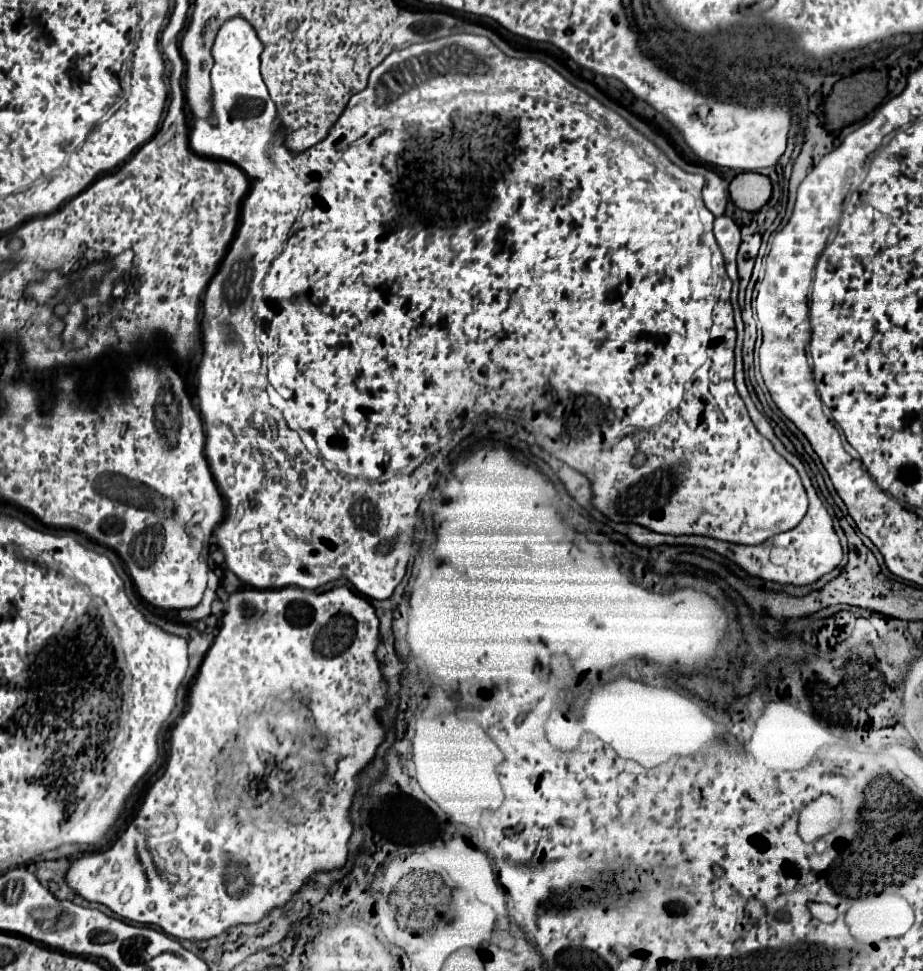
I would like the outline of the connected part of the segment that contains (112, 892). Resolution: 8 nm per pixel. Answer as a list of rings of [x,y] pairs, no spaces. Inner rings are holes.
[[[336,585],[336,587],[332,587],[330,591],[322,591],[322,593],[316,593],[316,591],[300,591],[300,589],[296,589],[296,587],[286,587],[286,589],[272,589],[272,591],[260,591],[260,589],[244,589],[244,591],[238,591],[238,593],[232,593],[230,597],[228,597],[228,605],[226,605],[226,613],[224,613],[224,617],[222,617],[222,627],[220,627],[220,633],[216,635],[216,639],[214,639],[214,643],[212,643],[212,647],[208,649],[208,653],[206,653],[206,659],[204,659],[204,663],[202,663],[202,667],[200,667],[200,673],[198,673],[198,677],[196,677],[194,681],[194,685],[192,685],[192,689],[190,689],[190,697],[188,697],[188,709],[186,709],[186,713],[176,721],[176,725],[174,725],[174,729],[172,729],[172,735],[170,735],[170,757],[168,757],[168,763],[166,763],[166,769],[164,769],[164,773],[162,773],[162,777],[158,777],[154,783],[152,783],[152,787],[146,791],[146,795],[144,795],[144,801],[142,801],[142,805],[140,805],[140,809],[138,809],[138,813],[136,813],[136,817],[131,821],[130,825],[126,829],[126,831],[118,838],[118,840],[108,849],[108,851],[102,851],[102,853],[96,853],[96,855],[84,855],[84,857],[78,857],[78,859],[74,859],[72,863],[70,863],[70,867],[68,867],[68,871],[66,871],[66,875],[64,875],[64,881],[66,881],[66,885],[76,893],[76,895],[80,895],[82,899],[86,899],[86,901],[94,901],[94,903],[102,903],[102,905],[106,905],[110,911],[114,911],[116,915],[120,915],[120,917],[124,917],[124,919],[128,919],[128,921],[136,921],[136,923],[142,923],[142,925],[156,925],[156,927],[160,927],[166,935],[172,935],[172,937],[176,937],[176,939],[188,939],[188,941],[206,941],[206,939],[212,939],[212,937],[218,937],[218,935],[222,935],[222,933],[226,933],[230,927],[236,927],[236,925],[246,925],[246,923],[258,923],[258,921],[262,921],[270,911],[274,911],[274,909],[282,909],[302,887],[304,887],[304,883],[308,881],[308,879],[312,879],[312,875],[314,873],[320,873],[320,871],[334,871],[334,869],[342,869],[344,865],[346,865],[346,859],[348,859],[348,841],[350,841],[350,837],[352,837],[352,831],[354,831],[354,827],[352,827],[352,823],[350,823],[350,819],[348,819],[348,809],[350,809],[350,805],[352,805],[352,797],[354,797],[354,791],[358,789],[358,785],[356,785],[356,773],[360,773],[362,769],[366,769],[366,765],[370,765],[370,761],[374,759],[374,755],[376,755],[376,751],[378,749],[378,745],[382,743],[385,739],[386,729],[376,721],[376,715],[378,715],[378,711],[380,709],[384,709],[386,705],[388,705],[388,685],[386,685],[386,681],[384,681],[384,677],[382,677],[382,671],[380,671],[380,661],[378,661],[378,657],[376,657],[376,649],[378,649],[378,617],[376,617],[376,613],[374,613],[374,607],[364,599],[364,597],[360,597],[360,595],[356,595],[350,587],[346,587],[346,585]],[[318,731],[322,733],[322,735],[326,735],[326,737],[330,737],[330,747],[328,747],[328,751],[332,751],[332,753],[328,753],[326,749],[320,749],[322,747],[322,743],[328,743],[328,741],[322,741],[322,735],[318,735]],[[336,771],[336,779],[334,779],[334,785],[336,785],[336,793],[320,793],[324,787],[326,787],[326,783],[330,781],[330,777],[332,777],[332,773]],[[202,837],[214,837],[214,845],[212,845],[212,841],[210,841],[210,845],[206,847],[206,851],[202,849],[202,853],[198,853],[198,857],[194,859],[194,861],[190,861],[190,859],[186,859],[186,851],[190,851],[192,847],[194,847],[194,841],[196,839],[202,839]],[[236,863],[244,863],[246,865],[246,875],[238,875],[240,871],[234,871],[230,865],[236,865]]]

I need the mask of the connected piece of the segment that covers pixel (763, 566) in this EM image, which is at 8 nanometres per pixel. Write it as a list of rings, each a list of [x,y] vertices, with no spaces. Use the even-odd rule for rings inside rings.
[[[738,281],[734,283],[732,287],[732,305],[734,305],[734,319],[736,319],[736,331],[738,331],[738,341],[736,341],[736,373],[734,373],[734,379],[736,379],[736,389],[738,389],[738,395],[744,399],[746,403],[746,409],[748,409],[748,415],[752,419],[752,423],[756,425],[756,429],[760,431],[760,435],[764,435],[766,439],[770,439],[774,449],[782,455],[787,461],[790,461],[790,465],[798,471],[800,479],[802,479],[802,485],[808,493],[808,499],[810,499],[810,507],[808,507],[808,513],[804,515],[804,519],[790,531],[786,533],[780,533],[776,537],[770,537],[768,541],[760,543],[760,545],[732,545],[732,543],[720,543],[720,541],[712,541],[712,539],[700,539],[700,537],[680,537],[680,539],[670,539],[668,535],[660,535],[660,533],[648,533],[648,529],[644,527],[624,527],[624,529],[614,529],[622,535],[626,535],[632,543],[640,545],[640,547],[654,547],[654,545],[690,545],[690,547],[706,547],[706,549],[712,549],[716,553],[720,553],[722,557],[730,559],[732,563],[736,563],[738,567],[742,567],[750,577],[758,577],[762,581],[776,581],[780,585],[796,585],[796,587],[804,587],[804,585],[812,585],[816,583],[822,575],[834,571],[840,561],[842,561],[842,547],[840,547],[840,539],[838,535],[834,533],[834,527],[832,527],[832,517],[828,515],[826,507],[822,505],[822,501],[818,499],[812,483],[810,483],[810,477],[806,475],[806,469],[801,459],[790,452],[784,447],[780,439],[774,435],[770,423],[766,421],[766,417],[754,407],[750,395],[748,395],[748,389],[746,389],[746,383],[744,383],[744,369],[742,369],[742,337],[744,337],[744,323],[742,323],[742,317],[740,317],[740,307],[738,307]]]

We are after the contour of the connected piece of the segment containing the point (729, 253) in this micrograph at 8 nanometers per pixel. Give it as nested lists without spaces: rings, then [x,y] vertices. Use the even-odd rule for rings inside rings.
[[[722,215],[722,217],[716,217],[714,219],[714,237],[722,249],[722,255],[724,255],[724,261],[726,261],[726,271],[730,275],[730,279],[738,279],[738,273],[736,273],[736,253],[738,253],[738,247],[740,247],[740,229],[738,225]]]

